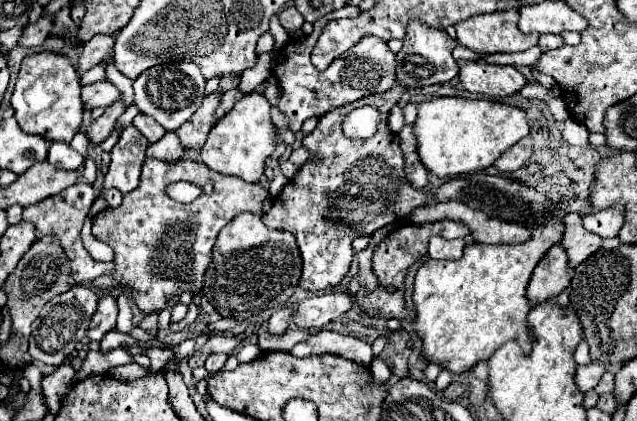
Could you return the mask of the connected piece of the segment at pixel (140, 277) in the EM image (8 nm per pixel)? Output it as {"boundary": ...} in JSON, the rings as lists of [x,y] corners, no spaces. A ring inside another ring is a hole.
{"boundary":[[[153,158],[145,160],[139,186],[123,196],[119,208],[101,210],[93,218],[93,236],[113,248],[115,268],[111,274],[95,278],[91,286],[99,292],[127,288],[131,300],[143,314],[161,312],[173,296],[181,296],[183,292],[197,296],[203,290],[203,274],[213,258],[213,244],[221,228],[241,212],[261,216],[267,198],[269,190],[261,184],[241,182],[237,176],[215,172],[193,160],[173,164]],[[177,180],[187,180],[199,188],[213,180],[213,190],[209,194],[203,192],[191,204],[181,204],[165,194],[165,188]],[[105,278],[111,284],[105,284]]]}

